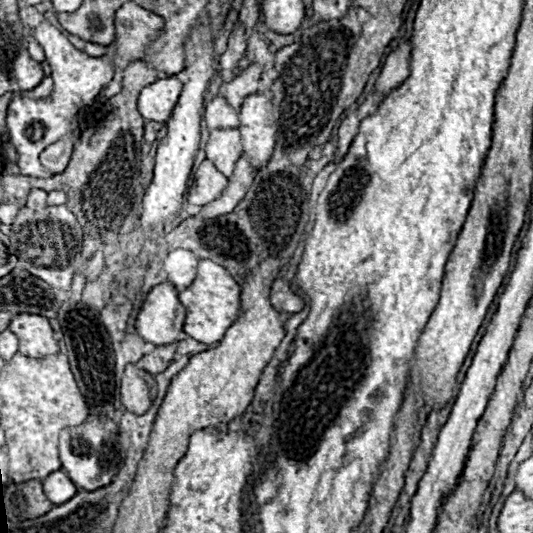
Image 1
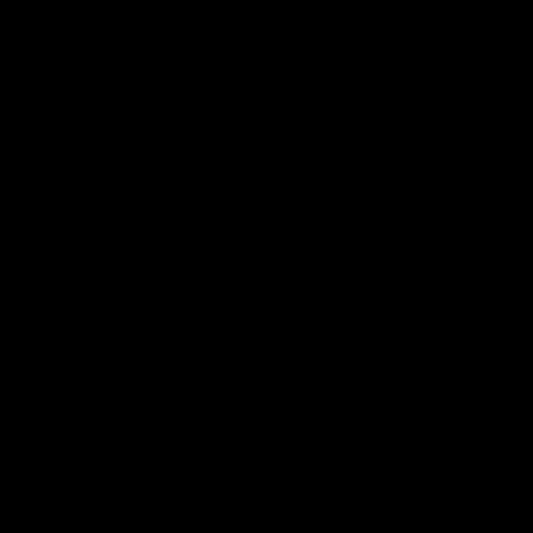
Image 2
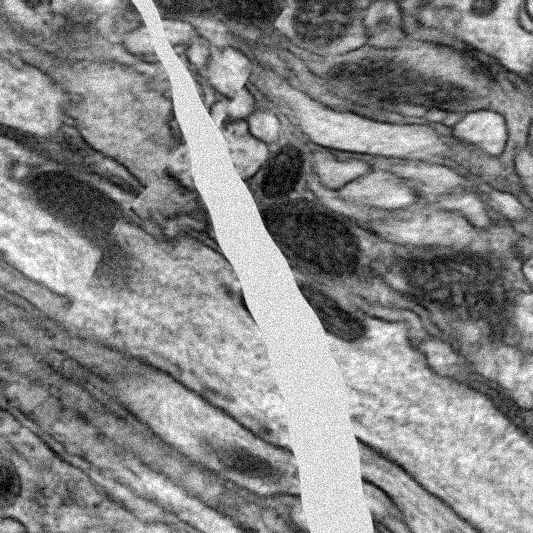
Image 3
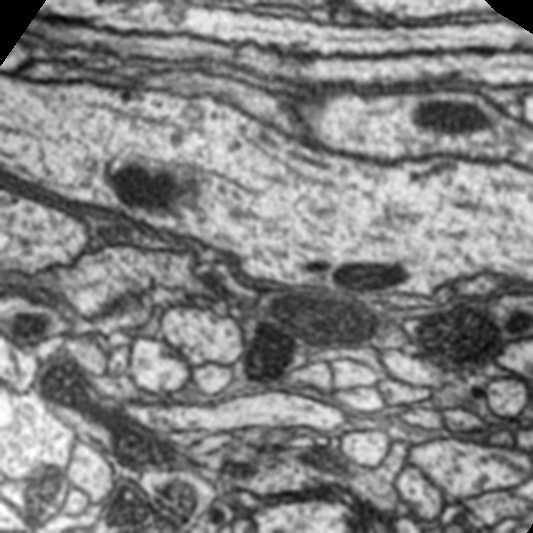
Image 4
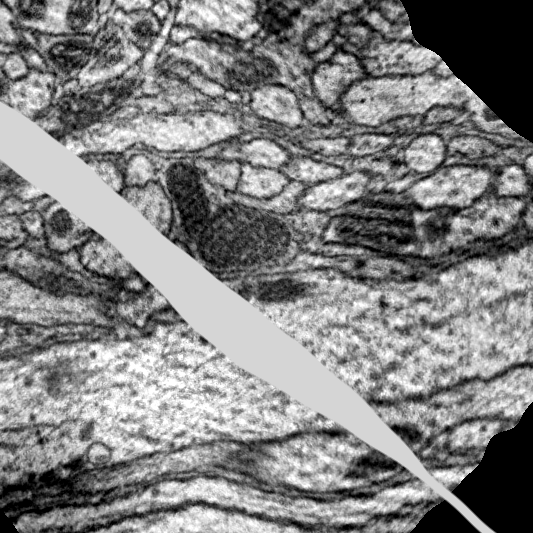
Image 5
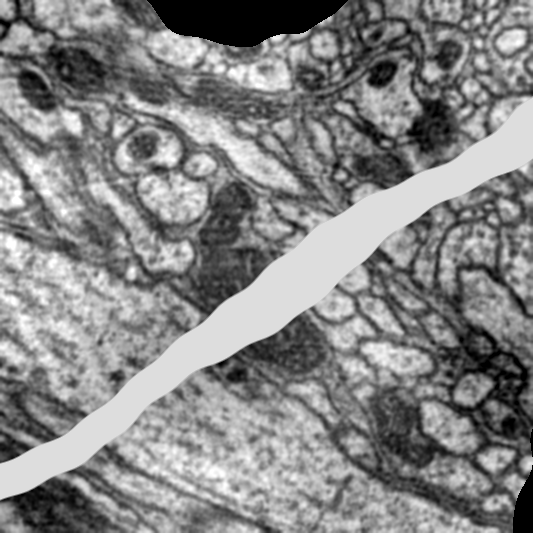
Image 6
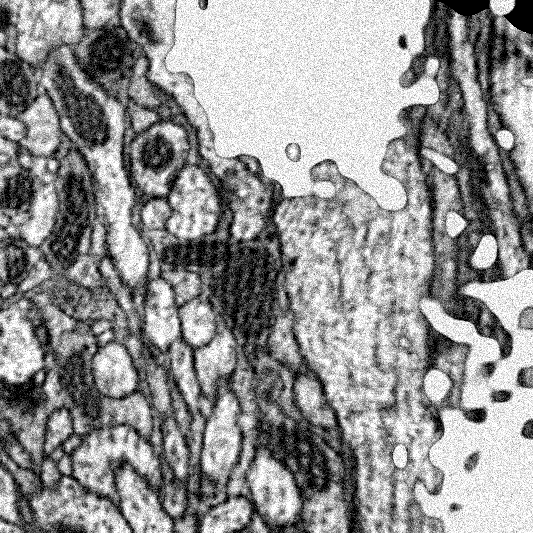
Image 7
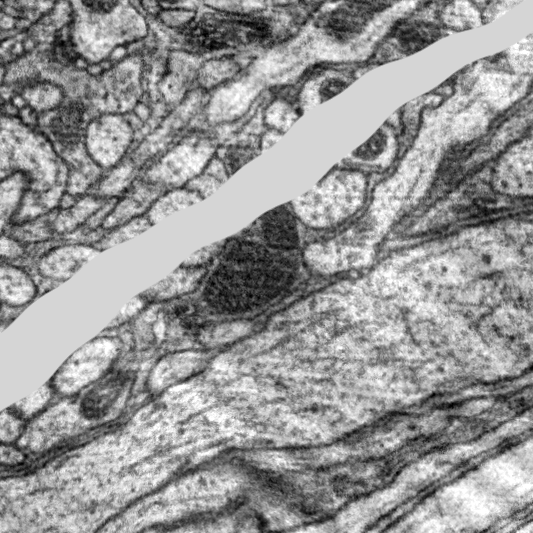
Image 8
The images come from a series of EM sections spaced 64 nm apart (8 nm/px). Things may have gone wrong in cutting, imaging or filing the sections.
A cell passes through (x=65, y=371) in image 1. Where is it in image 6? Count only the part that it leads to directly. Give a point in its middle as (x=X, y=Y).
(x=56, y=0)

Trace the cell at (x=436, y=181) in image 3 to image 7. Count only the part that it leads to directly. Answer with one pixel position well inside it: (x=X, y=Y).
(x=162, y=325)

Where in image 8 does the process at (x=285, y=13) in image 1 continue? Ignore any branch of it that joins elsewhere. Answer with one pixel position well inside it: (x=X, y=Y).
(x=14, y=288)

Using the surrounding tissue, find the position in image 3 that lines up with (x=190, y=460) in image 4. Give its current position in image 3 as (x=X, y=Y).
(x=302, y=57)

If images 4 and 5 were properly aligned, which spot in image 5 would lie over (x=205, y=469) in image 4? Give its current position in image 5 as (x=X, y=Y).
(x=136, y=78)

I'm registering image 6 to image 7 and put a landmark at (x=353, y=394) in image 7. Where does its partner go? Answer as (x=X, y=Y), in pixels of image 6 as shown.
(x=328, y=475)

